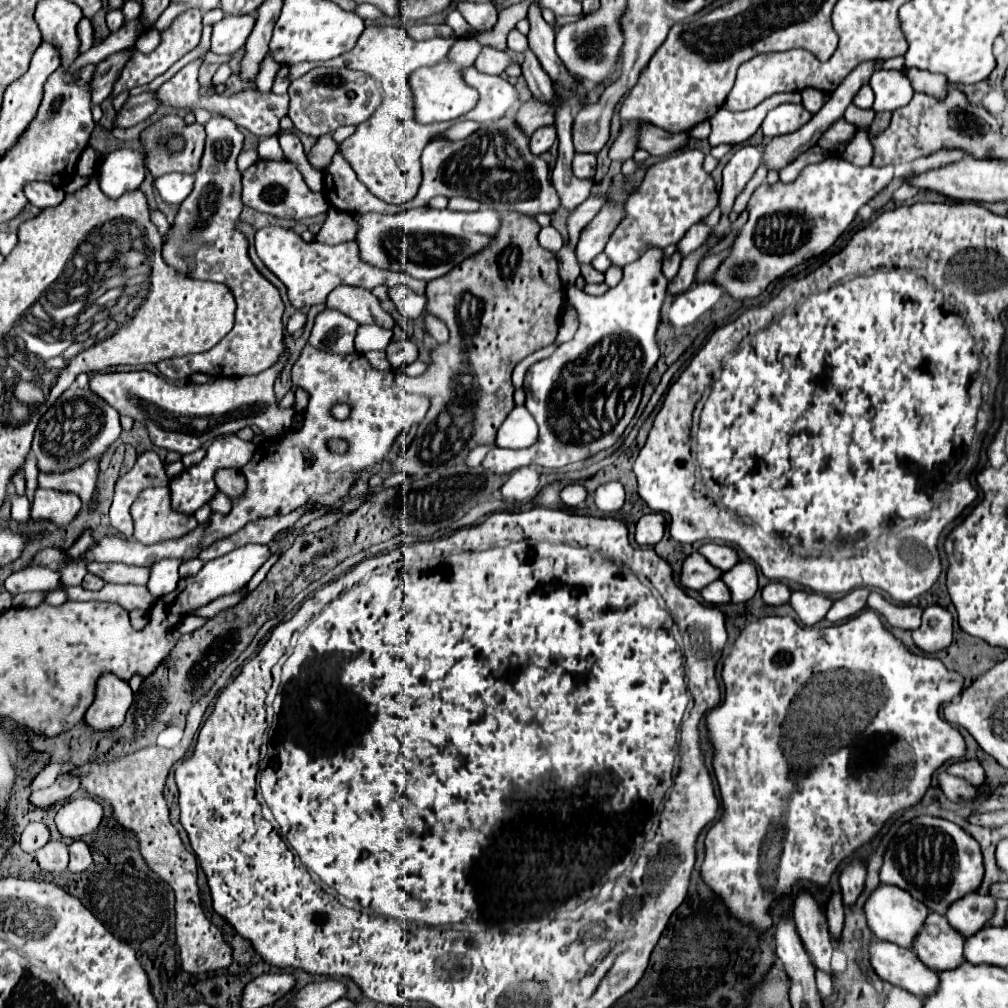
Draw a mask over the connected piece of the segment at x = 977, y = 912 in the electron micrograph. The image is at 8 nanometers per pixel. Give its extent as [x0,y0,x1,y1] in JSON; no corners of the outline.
[946,892,994,936]

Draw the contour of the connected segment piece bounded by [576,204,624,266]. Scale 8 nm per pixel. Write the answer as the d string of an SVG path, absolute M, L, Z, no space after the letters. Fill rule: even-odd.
M622 204L620 206L610 206L602 208L590 224L584 226L584 230L580 232L580 240L576 246L576 260L580 266L590 264L606 246L612 230L618 226L620 218L622 218Z

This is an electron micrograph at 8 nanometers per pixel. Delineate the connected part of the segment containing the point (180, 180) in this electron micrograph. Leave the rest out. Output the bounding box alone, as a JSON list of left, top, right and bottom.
[162,174,194,202]

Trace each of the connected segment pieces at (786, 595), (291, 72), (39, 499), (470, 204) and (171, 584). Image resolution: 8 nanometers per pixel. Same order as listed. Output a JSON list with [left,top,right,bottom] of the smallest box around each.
[[762,582,790,606],[280,62,316,80],[32,488,80,528],[448,198,480,212],[146,558,180,598]]

